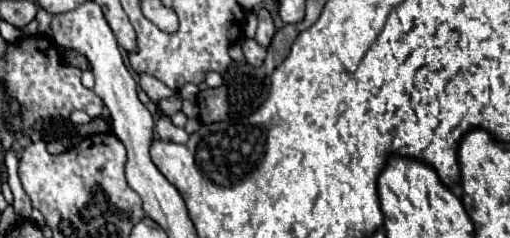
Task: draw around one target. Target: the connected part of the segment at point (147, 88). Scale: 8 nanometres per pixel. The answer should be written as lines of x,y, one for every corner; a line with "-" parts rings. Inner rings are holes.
140,74
140,86
142,86
142,90
150,96
152,102
158,102
158,100
162,100
162,98
170,98
170,96
176,94
176,90
168,88
166,84
162,84
160,80
156,80
156,78
150,76
150,74

